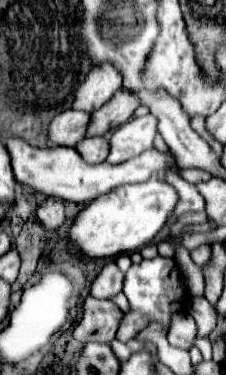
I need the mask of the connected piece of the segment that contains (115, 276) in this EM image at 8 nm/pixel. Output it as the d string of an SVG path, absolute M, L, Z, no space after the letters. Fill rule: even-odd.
M109 262L101 268L97 278L91 284L91 296L95 298L113 298L123 288L123 272L115 266L115 262Z

